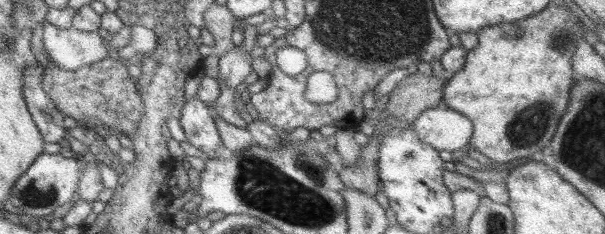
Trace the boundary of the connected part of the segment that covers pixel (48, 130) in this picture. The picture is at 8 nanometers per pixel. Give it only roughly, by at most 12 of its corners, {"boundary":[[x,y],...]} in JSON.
{"boundary":[[38,63],[23,69],[21,93],[44,143],[65,135],[41,87]]}

